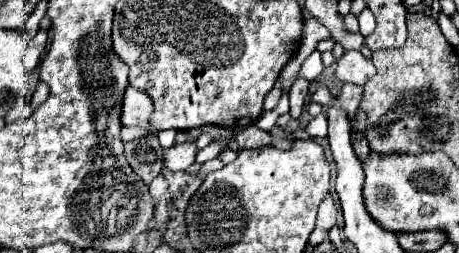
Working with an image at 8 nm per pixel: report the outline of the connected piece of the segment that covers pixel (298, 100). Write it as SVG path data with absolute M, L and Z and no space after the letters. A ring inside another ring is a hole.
M296 77L294 85L290 89L290 115L294 119L298 119L302 113L302 105L306 103L306 97L308 97L308 85L310 85L308 79Z

